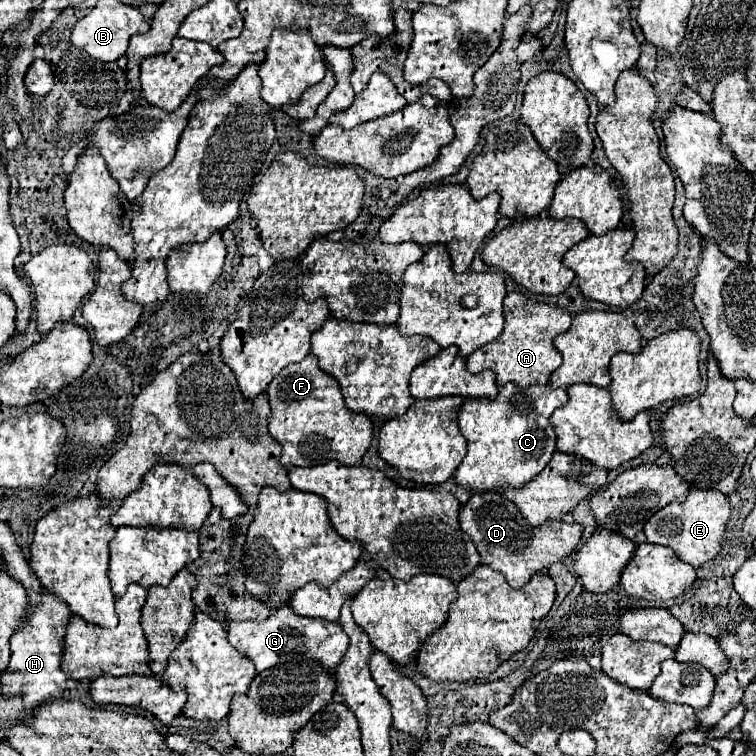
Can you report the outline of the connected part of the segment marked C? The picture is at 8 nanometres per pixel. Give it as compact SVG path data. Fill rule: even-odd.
M513 383L499 387L499 393L495 399L467 397L459 411L459 429L467 439L467 455L455 473L455 481L475 491L491 491L491 489L497 489L499 485L521 487L527 481L531 481L539 471L543 471L543 467L551 461L555 453L555 429L549 423L549 417L557 407L565 405L567 401L569 401L569 395L567 395L567 389L563 387L529 385L525 389L519 389Z

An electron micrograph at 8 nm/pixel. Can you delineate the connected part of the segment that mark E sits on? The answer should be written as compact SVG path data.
M689 489L687 499L683 503L673 501L669 505L665 505L665 509L659 509L645 523L645 529L643 529L645 541L665 545L665 547L673 549L681 561L685 561L693 567L701 567L705 561L717 557L729 515L731 515L731 507L723 493Z

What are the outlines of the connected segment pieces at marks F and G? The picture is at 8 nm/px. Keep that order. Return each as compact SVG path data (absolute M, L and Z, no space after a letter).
M309 353L301 363L281 369L281 373L269 383L267 395L273 411L269 433L283 447L281 463L285 467L313 467L333 459L345 465L361 463L361 457L373 439L371 419L347 409L337 381L319 369L313 353Z
M281 605L277 609L273 609L273 613L265 619L265 621L231 621L229 623L229 643L235 645L235 649L245 655L251 657L257 671L265 671L273 665L285 663L293 657L293 653L303 653L311 659L321 661L327 671L335 671L335 667L339 665L345 649L349 647L349 639L343 633L341 625L337 623L329 623L325 619L307 619L307 617L299 617L295 615L289 605Z

